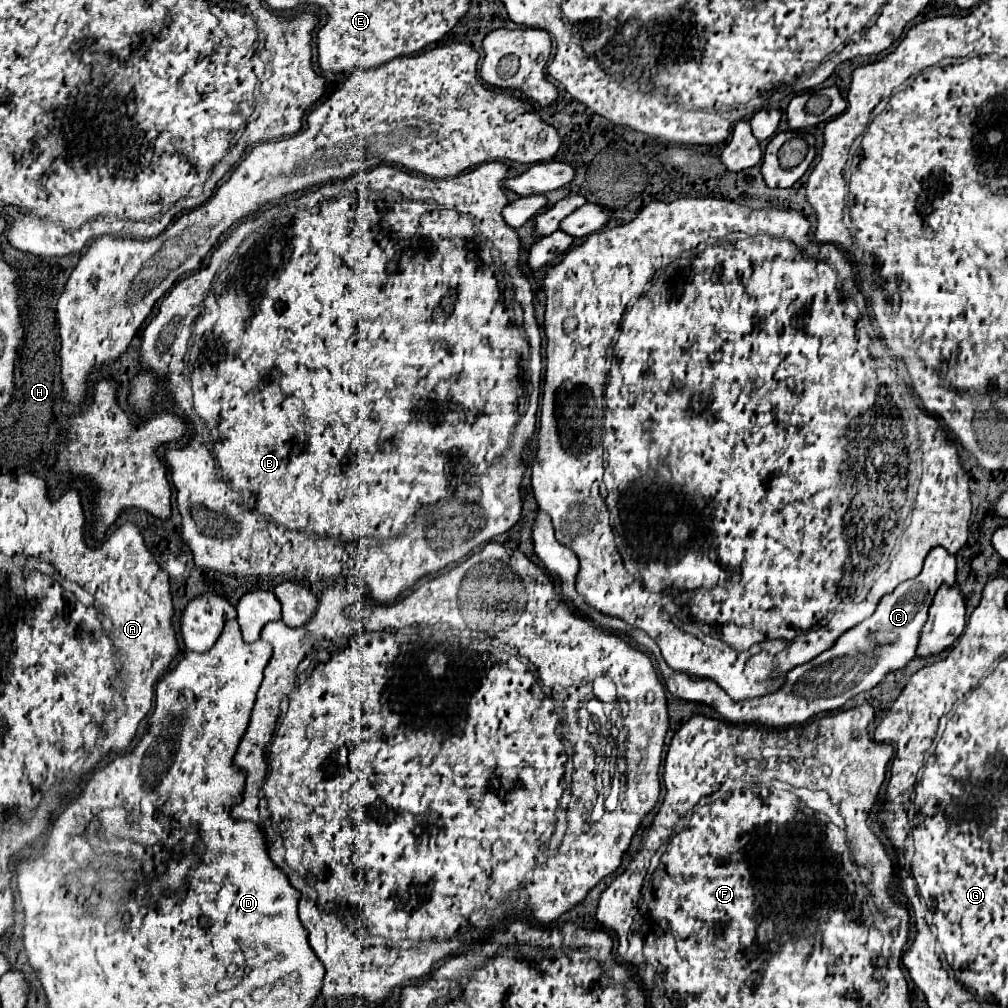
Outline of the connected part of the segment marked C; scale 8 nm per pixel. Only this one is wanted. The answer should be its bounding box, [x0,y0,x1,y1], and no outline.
[654,548,956,728]

